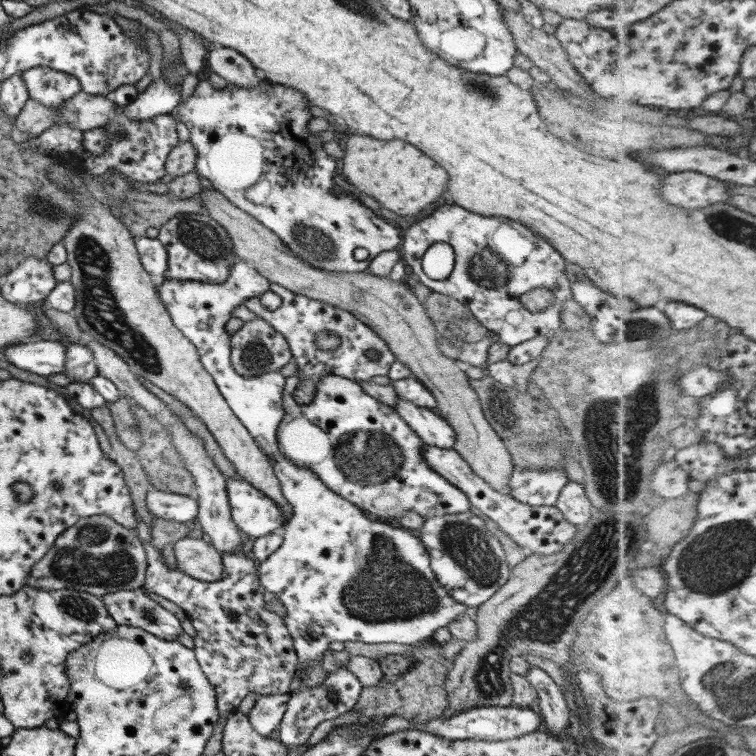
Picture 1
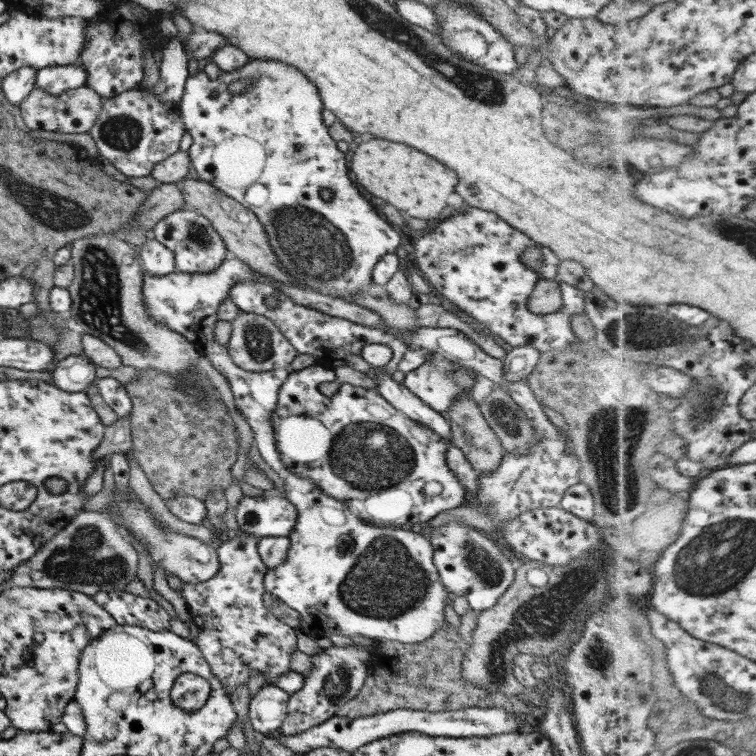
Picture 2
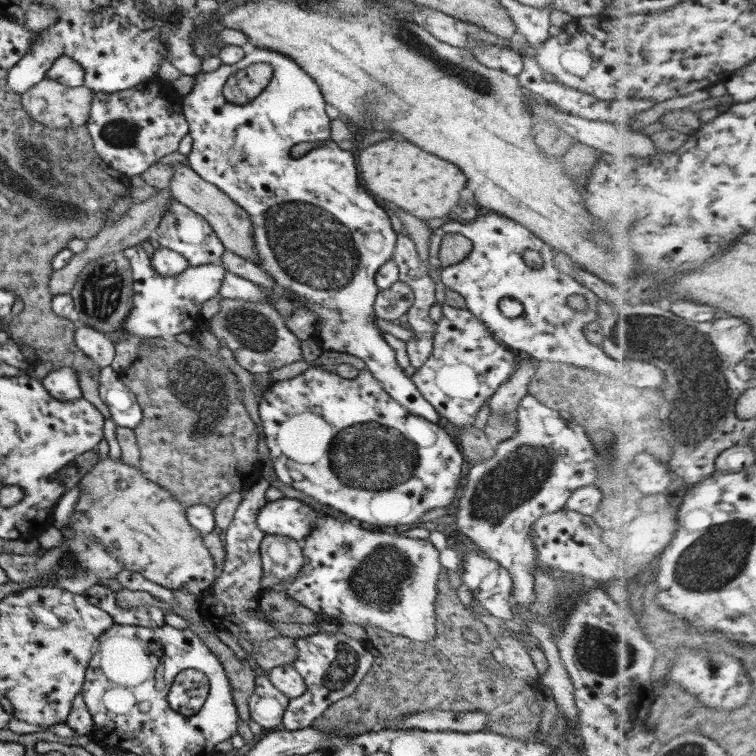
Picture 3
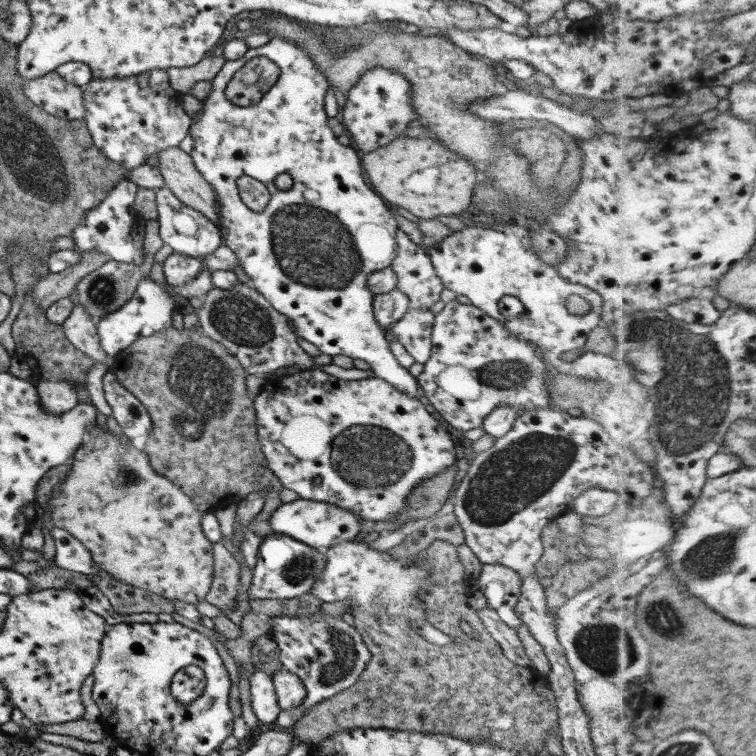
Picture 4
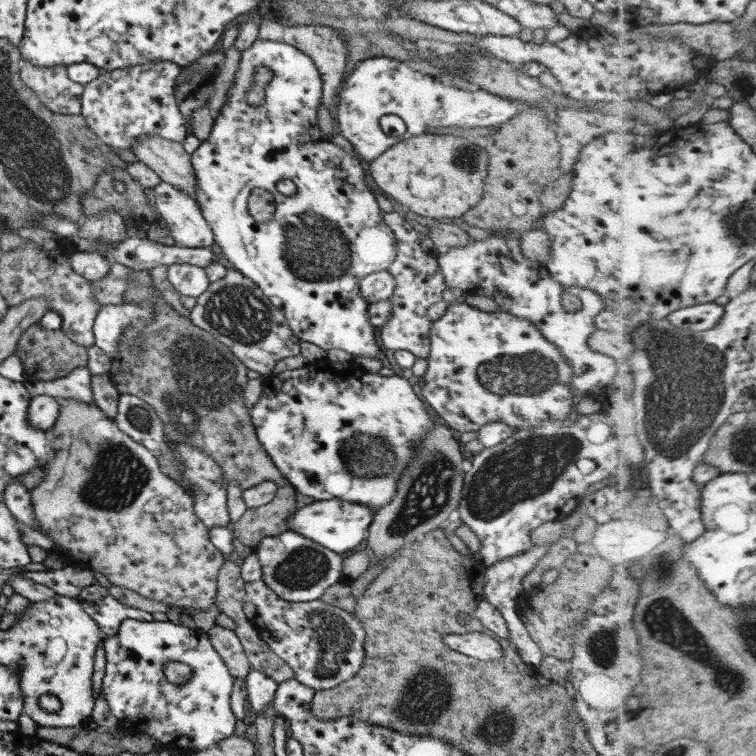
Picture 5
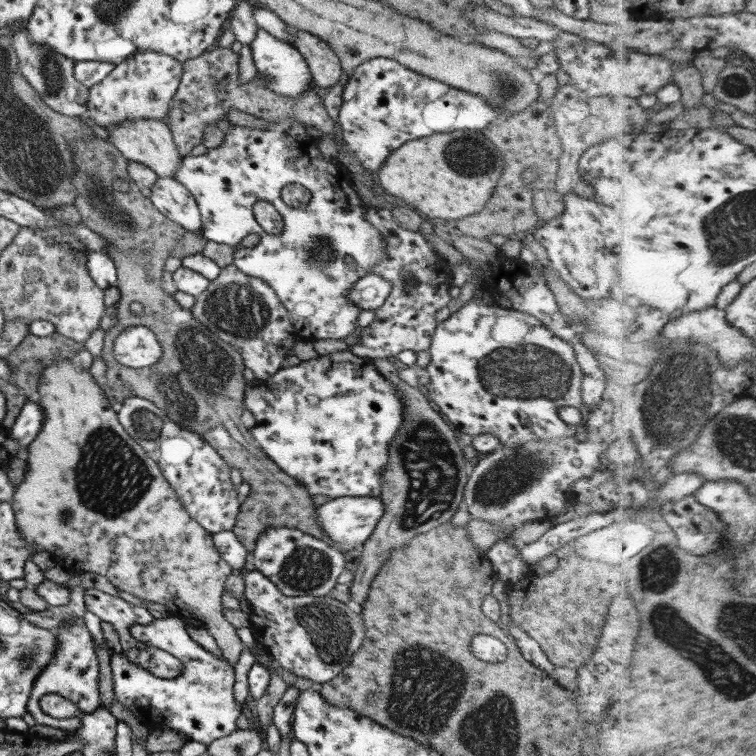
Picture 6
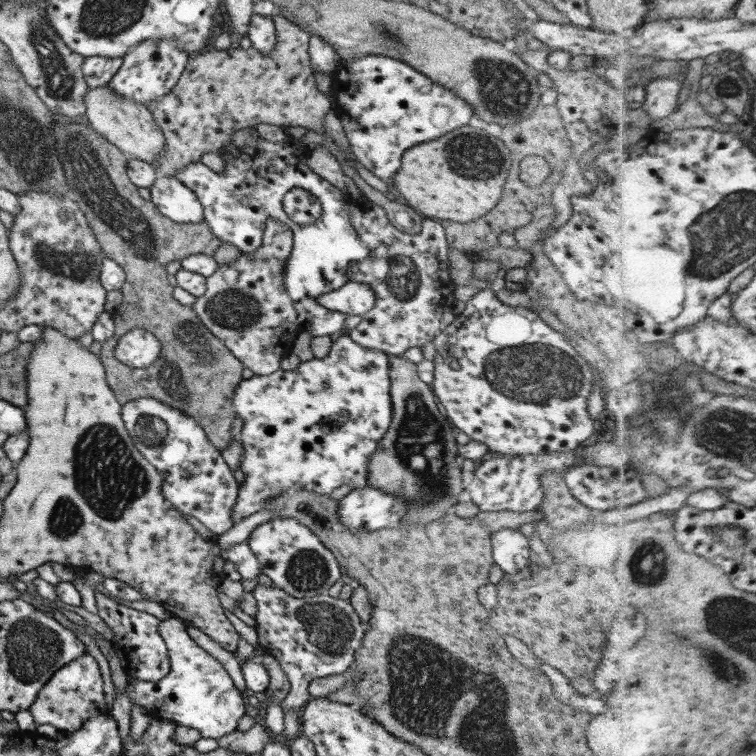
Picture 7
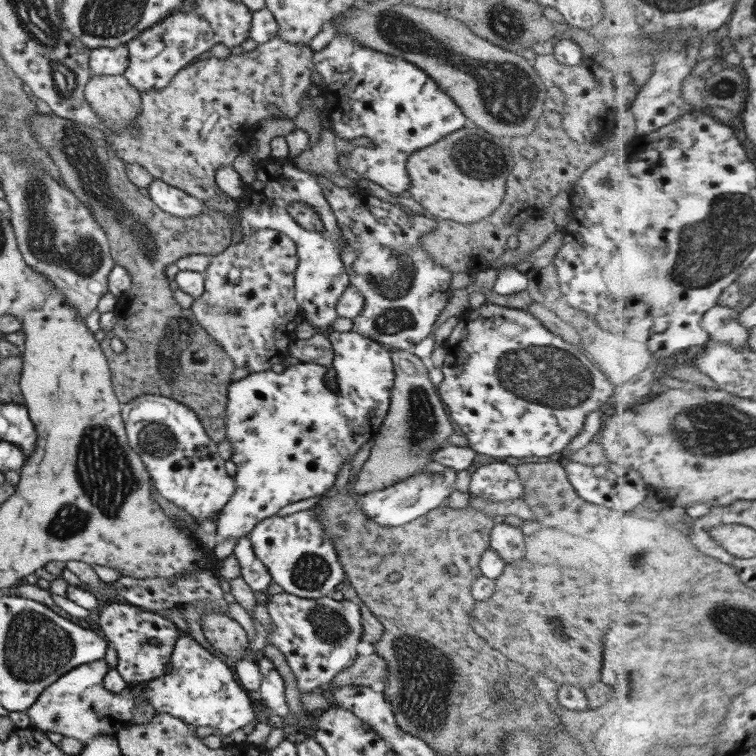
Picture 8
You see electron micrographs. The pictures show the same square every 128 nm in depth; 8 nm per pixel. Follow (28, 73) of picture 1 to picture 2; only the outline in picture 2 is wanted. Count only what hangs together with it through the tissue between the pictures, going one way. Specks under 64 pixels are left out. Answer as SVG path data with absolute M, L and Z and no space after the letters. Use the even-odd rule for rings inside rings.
M78 64L46 67L38 70L35 77L35 86L54 96L61 95L65 90L83 87L87 83L87 72Z

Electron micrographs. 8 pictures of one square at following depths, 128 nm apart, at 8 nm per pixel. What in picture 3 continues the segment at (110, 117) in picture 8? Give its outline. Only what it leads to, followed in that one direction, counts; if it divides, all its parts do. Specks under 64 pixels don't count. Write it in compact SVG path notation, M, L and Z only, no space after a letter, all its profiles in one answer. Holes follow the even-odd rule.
M175 162L171 166L173 166L173 175L168 189L173 198L203 216L218 235L225 250L230 250L257 264L258 255L254 251L252 234L253 224L245 209L238 206L225 192L222 192L222 189L211 182L206 182L190 165Z

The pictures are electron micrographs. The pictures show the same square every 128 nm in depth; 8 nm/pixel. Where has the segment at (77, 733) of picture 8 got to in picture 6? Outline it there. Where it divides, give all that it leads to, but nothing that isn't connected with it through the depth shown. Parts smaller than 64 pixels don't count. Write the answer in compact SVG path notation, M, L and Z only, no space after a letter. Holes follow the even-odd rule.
M77 618L71 624L63 624L63 626L54 628L52 632L57 636L57 652L55 652L54 660L46 665L41 675L34 681L27 704L27 712L30 712L34 717L36 724L74 732L81 726L80 717L94 712L101 706L100 690L98 689L98 676L100 676L98 660L96 659L96 651L90 632L80 618ZM46 694L57 694L62 698L67 698L75 704L78 710L75 714L66 715L65 718L53 719L52 716L41 709L39 703L40 699Z

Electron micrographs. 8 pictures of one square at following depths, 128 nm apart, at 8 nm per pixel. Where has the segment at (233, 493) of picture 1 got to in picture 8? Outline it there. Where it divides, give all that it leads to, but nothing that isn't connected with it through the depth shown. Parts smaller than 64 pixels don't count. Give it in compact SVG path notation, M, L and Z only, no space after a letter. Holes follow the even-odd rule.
M451 468L437 469L436 474L419 474L408 480L402 480L389 488L379 489L364 495L355 496L360 510L382 527L398 527L426 515L438 508L451 494L452 484L456 481L457 471Z

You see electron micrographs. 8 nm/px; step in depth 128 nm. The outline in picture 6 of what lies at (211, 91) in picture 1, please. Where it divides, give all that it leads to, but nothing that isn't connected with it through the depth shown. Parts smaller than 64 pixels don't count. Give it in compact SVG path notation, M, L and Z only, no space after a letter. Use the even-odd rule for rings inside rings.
M258 27L258 34L249 46L259 74L258 83L266 83L277 95L299 99L299 96L305 90L315 86L306 59L294 46L286 41L278 40L274 36L270 36L266 30ZM290 117L268 122L270 127L266 131L232 124L232 131L225 133L220 147L209 149L202 156L183 157L173 177L196 199L203 226L201 233L208 241L234 248L235 266L273 288L289 312L298 337L311 341L343 339L351 344L360 328L357 318L361 308L351 302L347 292L384 256L385 240L378 229L365 219L365 212L372 206L364 203L354 191L351 174L337 159L325 159L316 140L306 133L306 128L310 126ZM288 184L301 184L312 192L312 198L304 208L286 206L281 192ZM260 200L272 204L283 218L285 225L280 234L268 234L255 219L253 206ZM346 256L354 260L354 266L346 262Z

